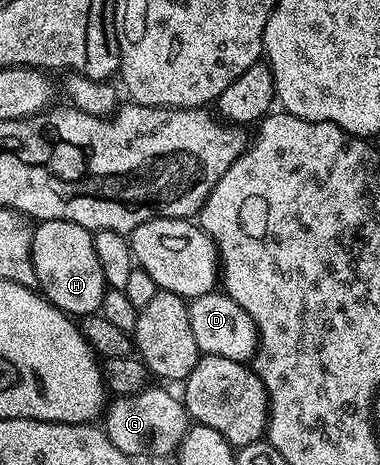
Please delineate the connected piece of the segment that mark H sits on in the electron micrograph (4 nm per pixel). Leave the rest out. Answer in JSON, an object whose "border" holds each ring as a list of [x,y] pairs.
{"border":[[[43,220],[32,229],[31,255],[40,291],[50,304],[73,318],[96,313],[107,293],[99,258],[95,258],[93,232],[66,220]]]}

